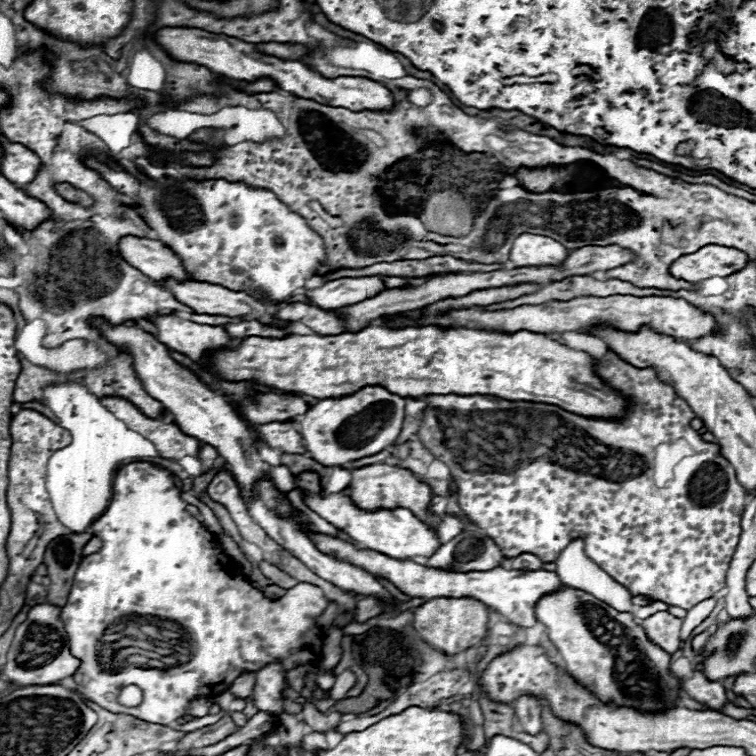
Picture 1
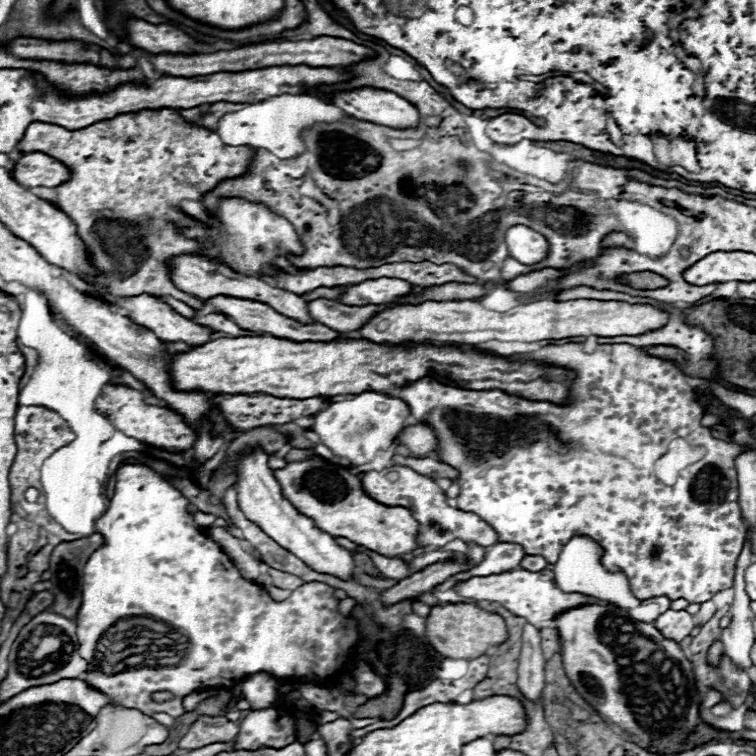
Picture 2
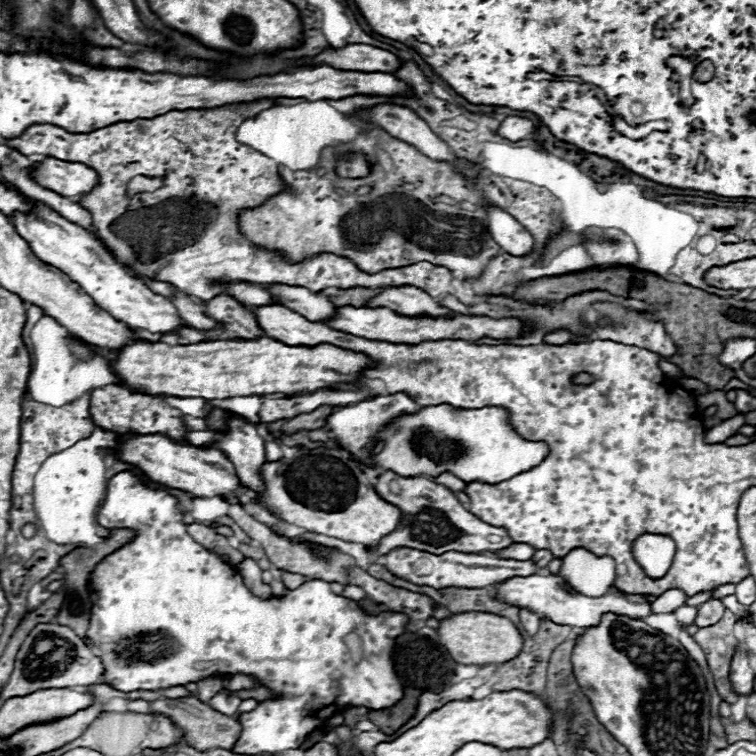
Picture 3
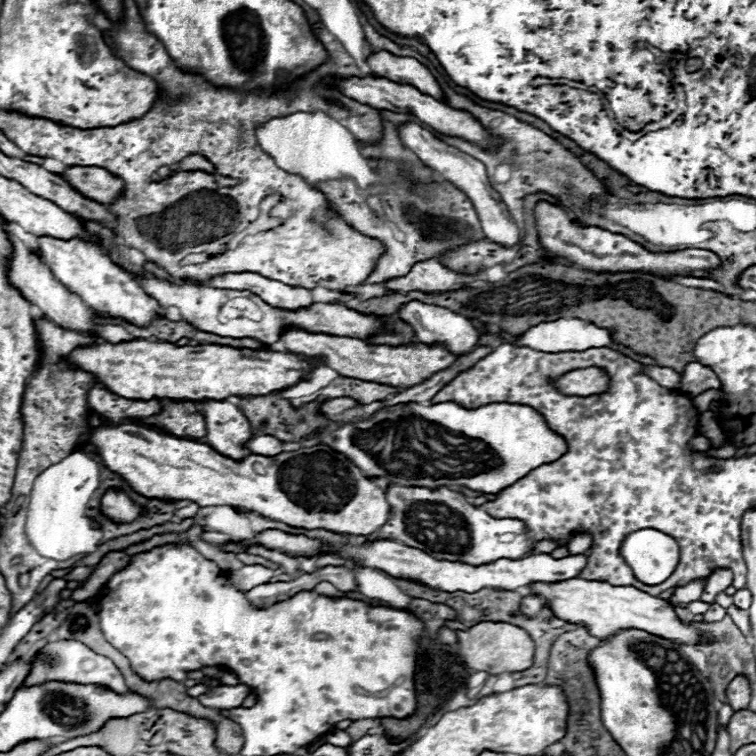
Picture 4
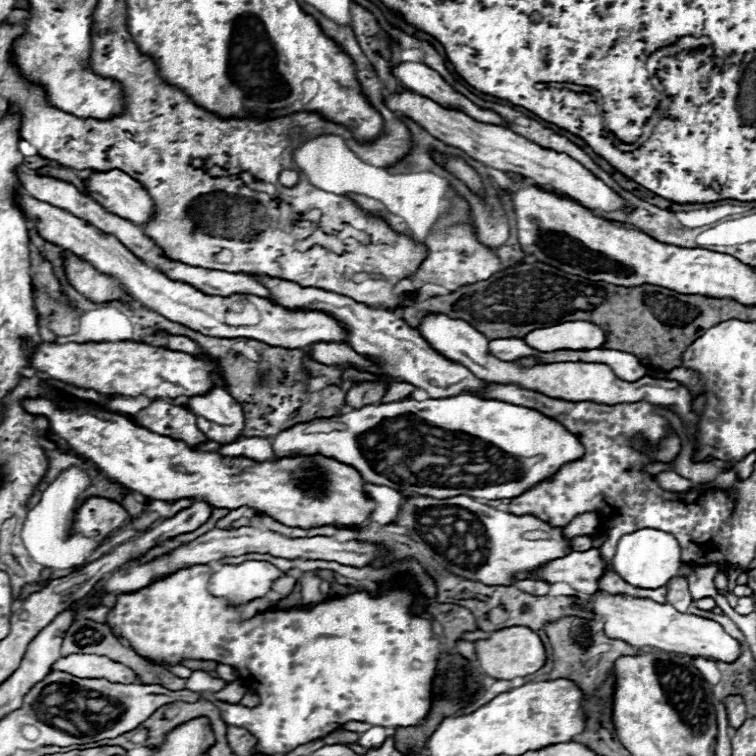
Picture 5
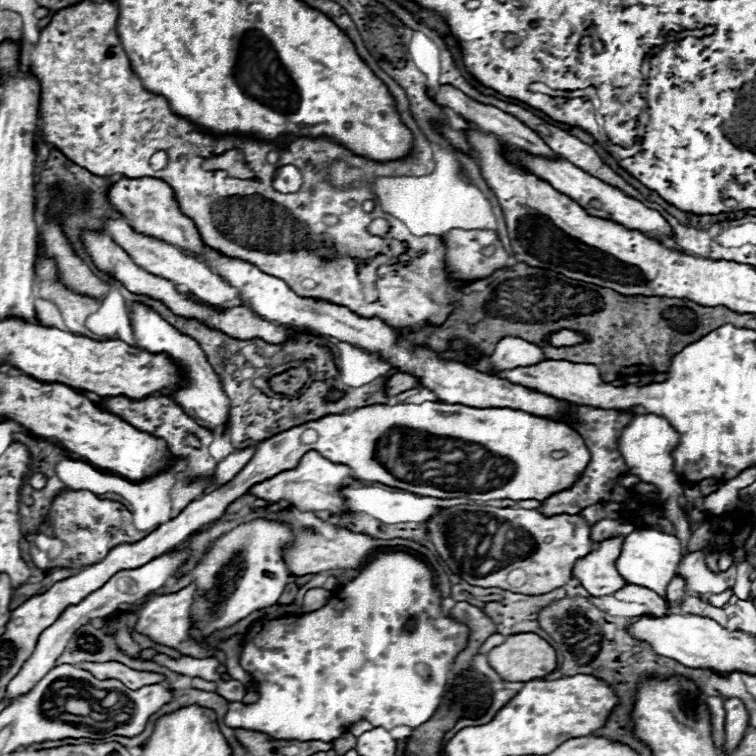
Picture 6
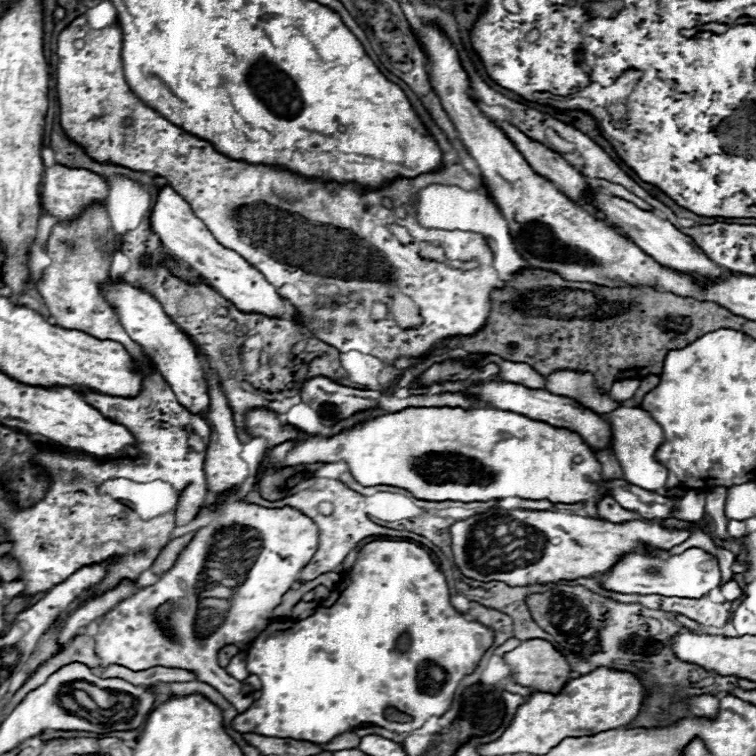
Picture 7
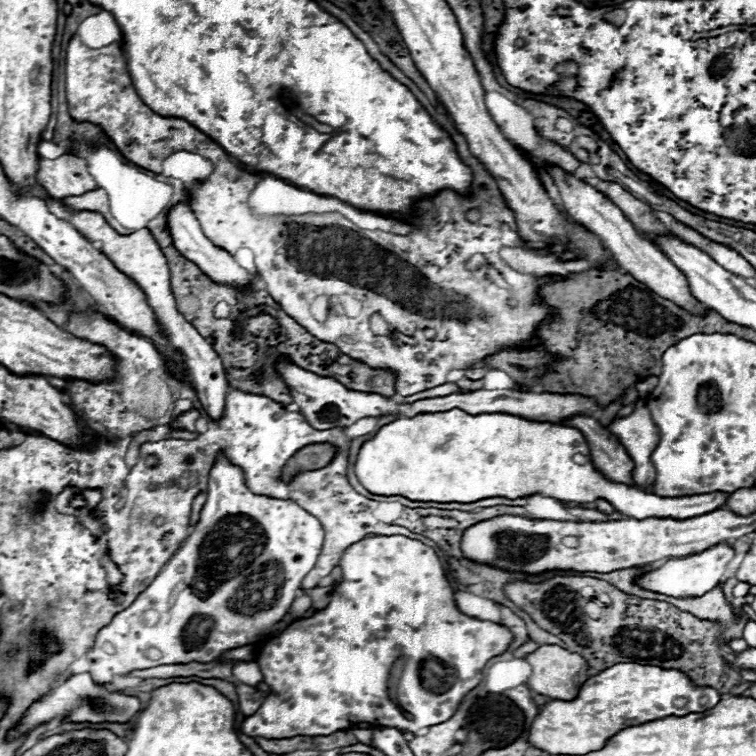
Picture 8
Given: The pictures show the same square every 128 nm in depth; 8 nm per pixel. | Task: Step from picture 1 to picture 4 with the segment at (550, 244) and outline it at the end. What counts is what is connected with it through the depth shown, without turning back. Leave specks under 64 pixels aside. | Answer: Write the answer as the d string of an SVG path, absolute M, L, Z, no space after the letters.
M410 122L410 124L404 124L400 126L400 138L402 138L402 144L406 148L410 148L412 152L416 152L416 156L428 166L432 168L442 180L448 180L452 182L456 188L460 188L470 200L472 200L472 206L474 210L478 212L478 218L480 218L480 224L482 224L482 230L484 230L484 236L496 244L502 244L502 246L514 246L518 244L520 240L520 230L516 226L516 222L512 220L510 212L506 210L504 202L500 200L500 194L490 186L488 182L488 174L486 174L486 168L480 160L448 146L446 142L438 140L436 136L432 136L426 128Z

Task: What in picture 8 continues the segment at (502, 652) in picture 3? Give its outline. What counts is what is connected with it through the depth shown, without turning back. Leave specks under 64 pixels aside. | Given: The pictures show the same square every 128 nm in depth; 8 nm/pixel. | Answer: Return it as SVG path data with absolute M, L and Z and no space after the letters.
M544 644L540 646L536 652L526 656L528 664L532 666L532 676L528 678L528 688L532 692L538 692L542 696L548 696L552 700L574 700L582 688L582 684L590 678L590 666L588 662L576 654L576 652L568 652L560 646L550 646Z

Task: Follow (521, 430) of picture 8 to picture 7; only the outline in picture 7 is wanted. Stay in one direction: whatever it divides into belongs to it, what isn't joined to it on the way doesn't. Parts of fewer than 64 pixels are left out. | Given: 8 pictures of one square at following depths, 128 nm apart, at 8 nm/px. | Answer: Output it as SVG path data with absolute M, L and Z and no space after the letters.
M406 408L396 414L384 414L352 430L340 432L338 436L308 436L298 442L284 442L270 452L270 464L266 470L276 470L282 466L296 464L316 464L316 462L338 462L344 460L352 476L362 486L396 486L408 490L418 500L456 500L456 502L488 502L500 498L526 498L526 500L550 500L562 504L582 504L590 512L604 496L612 496L624 510L632 510L646 520L666 520L678 518L688 522L698 522L704 516L706 498L702 492L688 492L684 498L668 498L658 492L650 492L628 484L626 480L602 480L602 466L582 438L566 428L556 428L528 416L496 410L496 408Z

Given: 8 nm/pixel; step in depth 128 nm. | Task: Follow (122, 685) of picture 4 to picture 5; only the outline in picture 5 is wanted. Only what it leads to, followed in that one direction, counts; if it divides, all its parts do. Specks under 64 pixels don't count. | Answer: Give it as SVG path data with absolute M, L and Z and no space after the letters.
M70 654L66 658L60 658L52 670L70 672L74 676L86 676L86 678L104 678L118 684L138 684L134 670L106 656L96 656L96 654Z

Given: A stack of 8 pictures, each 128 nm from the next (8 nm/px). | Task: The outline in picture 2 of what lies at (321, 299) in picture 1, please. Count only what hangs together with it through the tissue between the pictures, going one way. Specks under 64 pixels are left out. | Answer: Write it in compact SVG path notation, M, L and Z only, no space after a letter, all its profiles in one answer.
M378 278L378 280L366 280L362 284L348 286L340 302L342 304L392 304L400 296L408 296L412 292L414 288L406 280Z

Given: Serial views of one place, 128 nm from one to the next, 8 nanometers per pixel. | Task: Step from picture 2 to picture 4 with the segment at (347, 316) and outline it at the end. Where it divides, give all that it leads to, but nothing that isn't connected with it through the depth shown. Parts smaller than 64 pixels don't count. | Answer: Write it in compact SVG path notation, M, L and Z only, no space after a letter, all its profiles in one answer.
M242 272L242 274L220 274L214 276L208 286L212 288L222 288L222 290L250 290L256 296L262 296L266 304L274 304L274 308L286 308L286 310L298 310L304 306L310 306L312 294L306 288L298 286L288 286L276 280L268 280L264 276L252 274L252 272Z

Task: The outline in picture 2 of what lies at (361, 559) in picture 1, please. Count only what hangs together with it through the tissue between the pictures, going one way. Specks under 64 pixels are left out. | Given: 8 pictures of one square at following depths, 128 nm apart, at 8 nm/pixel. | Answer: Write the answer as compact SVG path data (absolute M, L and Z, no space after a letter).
M510 570L502 574L490 574L490 576L476 576L456 586L456 592L466 600L488 600L498 602L506 610L510 610L516 616L526 618L526 622L540 626L542 622L556 620L558 614L578 608L582 604L596 604L600 600L584 594L568 594L562 592L554 580L552 570L540 570L540 572L528 572L528 570Z

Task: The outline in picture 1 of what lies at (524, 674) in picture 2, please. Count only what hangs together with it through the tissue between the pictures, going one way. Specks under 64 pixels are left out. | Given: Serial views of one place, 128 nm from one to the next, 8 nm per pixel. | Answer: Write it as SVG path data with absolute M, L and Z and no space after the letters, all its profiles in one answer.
M522 694L516 702L516 716L522 722L522 728L528 734L536 734L540 730L540 716L542 716L542 700L534 698L530 694Z

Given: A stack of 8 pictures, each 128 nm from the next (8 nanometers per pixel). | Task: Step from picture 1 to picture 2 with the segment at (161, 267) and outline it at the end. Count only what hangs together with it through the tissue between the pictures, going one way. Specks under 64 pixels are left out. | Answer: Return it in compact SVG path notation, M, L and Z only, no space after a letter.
M180 256L176 262L176 270L174 270L174 284L178 288L182 288L184 292L188 294L194 294L198 298L214 298L214 296L238 296L242 300L262 300L264 304L270 304L276 312L282 312L284 316L294 316L296 320L302 320L302 322L312 322L312 318L308 316L308 310L306 310L306 300L298 294L292 294L288 290L282 290L282 288L276 288L256 276L244 276L244 274L238 274L234 270L230 270L228 266L224 264L216 264L212 260L206 260L206 258L192 258L192 256Z

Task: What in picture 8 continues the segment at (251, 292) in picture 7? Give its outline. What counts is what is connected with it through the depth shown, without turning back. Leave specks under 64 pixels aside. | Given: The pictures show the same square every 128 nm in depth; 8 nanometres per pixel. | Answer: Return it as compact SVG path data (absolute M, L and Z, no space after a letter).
M180 204L180 206L174 206L170 210L170 216L168 216L168 224L170 224L170 232L172 232L172 240L174 240L174 246L178 248L178 252L182 252L182 256L186 256L188 260L192 260L194 264L198 264L202 268L204 274L208 274L214 282L220 282L220 284L256 284L256 276L248 274L244 268L240 268L232 254L228 254L226 250L222 248L216 248L200 230L200 224L194 216L194 212L190 210L190 206L186 204Z

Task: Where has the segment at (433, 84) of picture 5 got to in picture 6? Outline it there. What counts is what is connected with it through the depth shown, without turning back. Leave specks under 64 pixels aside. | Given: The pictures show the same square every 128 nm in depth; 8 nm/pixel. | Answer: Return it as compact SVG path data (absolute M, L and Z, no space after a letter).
M440 86L440 92L430 90L428 94L430 94L430 96L434 96L438 104L452 108L456 114L460 114L460 116L462 116L462 118L466 118L468 122L476 124L480 130L496 134L500 140L504 140L504 142L506 142L506 144L510 144L510 146L522 148L524 152L528 152L528 154L532 154L532 156L544 156L544 158L552 158L552 160L554 160L554 158L558 158L558 154L556 154L556 152L552 152L552 150L546 146L546 142L544 142L544 140L542 140L542 138L540 138L534 130L530 130L528 126L524 126L520 120L516 120L514 116L510 116L510 114L506 114L506 112L502 112L502 110L494 108L494 106L486 106L486 104L480 104L480 102L476 102L476 100L468 98L464 92L456 90L454 86Z

